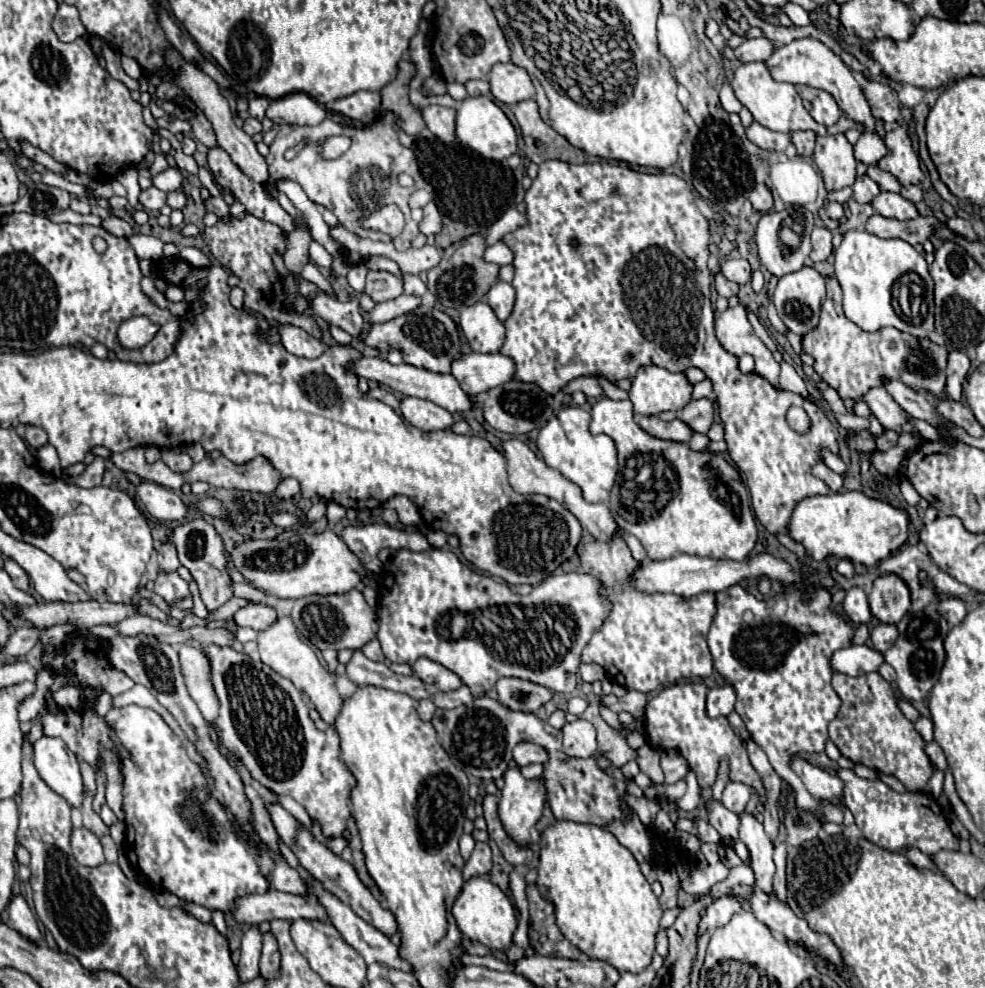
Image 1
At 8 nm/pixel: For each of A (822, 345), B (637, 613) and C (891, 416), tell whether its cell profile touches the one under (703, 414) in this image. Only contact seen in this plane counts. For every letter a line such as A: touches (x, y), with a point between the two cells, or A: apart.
A: apart
B: apart
C: apart

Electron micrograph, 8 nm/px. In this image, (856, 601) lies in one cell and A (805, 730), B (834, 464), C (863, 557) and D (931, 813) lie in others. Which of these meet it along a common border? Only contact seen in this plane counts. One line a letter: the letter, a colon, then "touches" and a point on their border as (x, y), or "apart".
A: touches (847, 619)
B: apart
C: apart
D: apart

